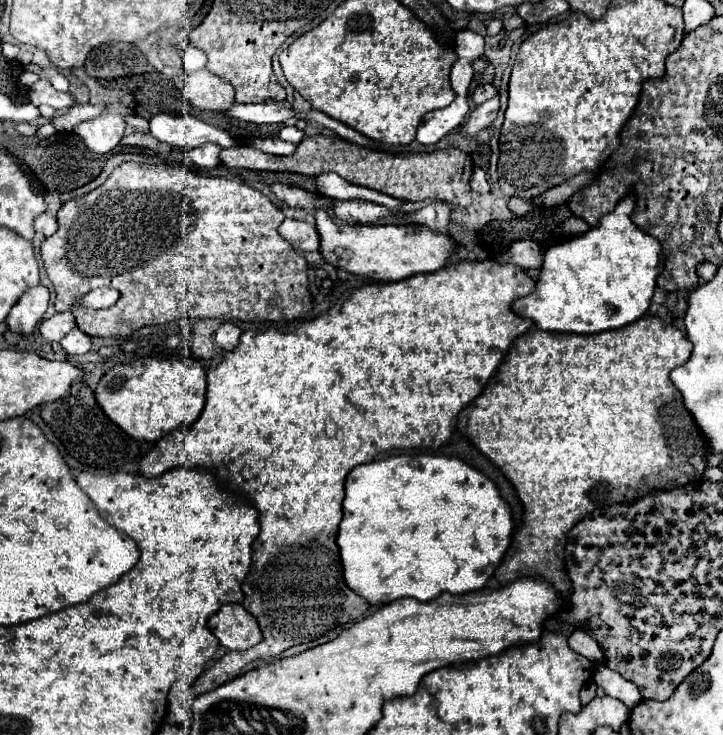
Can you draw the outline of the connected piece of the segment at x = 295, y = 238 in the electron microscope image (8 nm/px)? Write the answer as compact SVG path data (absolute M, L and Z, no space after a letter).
M286 218L278 230L280 230L280 236L284 236L284 240L288 240L294 248L298 248L302 252L318 250L318 234L312 224Z

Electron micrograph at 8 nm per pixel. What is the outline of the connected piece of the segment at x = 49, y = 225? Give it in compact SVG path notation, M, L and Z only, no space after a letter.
M44 212L44 214L36 216L36 220L34 220L34 230L42 232L44 236L52 236L56 232L56 228L58 228L58 224L56 224L56 218L52 214Z

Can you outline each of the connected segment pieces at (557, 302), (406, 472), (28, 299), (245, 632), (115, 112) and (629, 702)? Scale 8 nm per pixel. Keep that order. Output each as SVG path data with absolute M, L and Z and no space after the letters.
M626 194L616 204L616 208L608 216L604 216L604 220L600 220L598 226L590 228L588 232L576 238L550 246L544 254L542 274L538 278L538 286L534 294L516 300L512 306L514 312L518 316L532 318L534 324L542 330L572 332L572 334L596 334L604 330L614 330L642 318L654 294L656 278L660 276L658 268L660 268L662 248L656 238L648 236L642 228L638 228L632 222L634 202L636 198L632 194Z
M400 454L400 456L390 456L390 458L384 458L384 460L360 464L348 474L348 478L346 478L346 498L344 498L344 518L342 518L342 524L340 524L336 544L340 546L340 558L342 558L342 566L344 566L346 584L358 596L368 600L372 606L384 606L392 600L406 598L406 596L416 598L420 602L426 602L426 600L438 598L444 592L466 594L466 592L484 588L484 584L490 580L490 576L494 574L494 570L502 562L502 556L512 542L512 534L514 534L512 506L502 498L498 486L486 474L482 474L480 470L468 466L466 462L462 462L458 458L450 458L450 456L430 456L430 454L408 456L408 454Z
M42 284L30 288L6 318L10 332L20 336L30 336L44 320L46 306L48 306L48 288L44 288Z
M224 604L208 620L208 628L226 650L248 650L262 640L256 620L240 604Z
M112 102L108 106L106 114L78 124L74 128L74 134L78 134L82 138L82 142L86 144L86 148L90 152L108 154L112 148L116 148L120 144L120 140L124 136L124 128L126 128L124 118L122 118L124 114L130 114L130 110Z
M598 666L598 668L596 668L594 682L596 682L598 686L602 686L608 696L622 700L630 710L636 708L636 704L640 704L640 700L642 700L640 690L636 688L636 684L624 680L620 674L612 672L612 670L606 668L606 666Z

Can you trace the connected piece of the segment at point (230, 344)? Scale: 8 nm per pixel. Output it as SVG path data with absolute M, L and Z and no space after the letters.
M224 322L224 324L216 330L214 340L216 340L216 344L218 344L222 350L234 350L234 348L238 346L240 334L242 334L242 330L240 330L236 324Z

